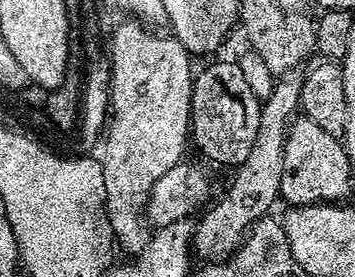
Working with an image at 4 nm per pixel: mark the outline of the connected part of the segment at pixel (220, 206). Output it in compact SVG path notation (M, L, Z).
M283 76L278 79L275 91L266 99L262 99L259 107L259 127L257 136L253 140L253 148L249 148L249 156L240 162L234 171L235 179L231 187L208 208L203 214L195 230L191 234L191 246L196 252L213 258L232 253L242 241L244 234L250 229L256 219L264 217L271 206L271 201L276 201L276 187L279 185L279 169L283 159L283 141L287 135L291 110L295 111L299 105L300 83L294 82L294 77Z

